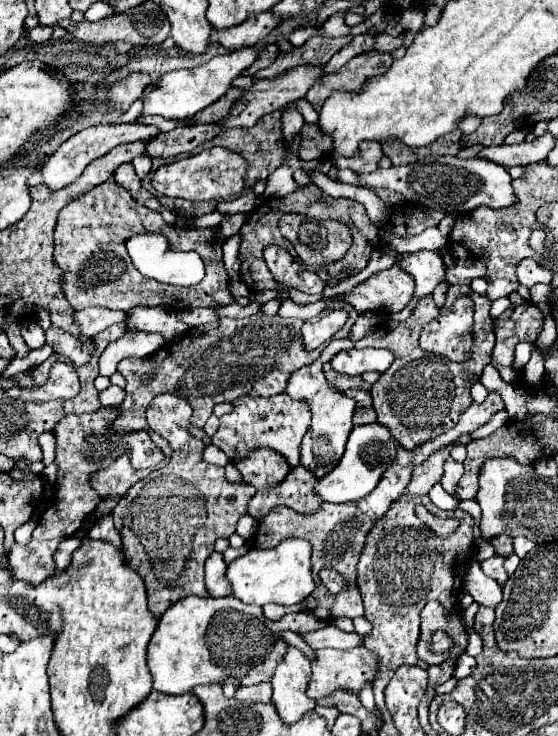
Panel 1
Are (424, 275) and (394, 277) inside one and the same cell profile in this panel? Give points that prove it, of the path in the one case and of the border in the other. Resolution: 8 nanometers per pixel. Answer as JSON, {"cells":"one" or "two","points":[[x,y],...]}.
{"cells":"two","points":[[386,317],[390,313],[401,312],[414,298],[415,279],[413,275],[397,266],[396,263]]}

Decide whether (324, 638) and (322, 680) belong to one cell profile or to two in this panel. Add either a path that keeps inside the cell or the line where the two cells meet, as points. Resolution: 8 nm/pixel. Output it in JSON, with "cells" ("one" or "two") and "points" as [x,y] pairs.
{"cells":"two","points":[[316,650],[332,648],[337,650],[349,651],[354,650],[355,648],[358,648],[359,646],[365,644]]}

